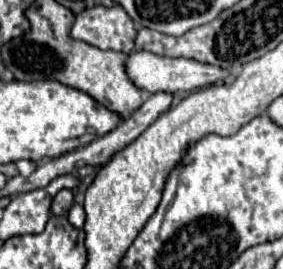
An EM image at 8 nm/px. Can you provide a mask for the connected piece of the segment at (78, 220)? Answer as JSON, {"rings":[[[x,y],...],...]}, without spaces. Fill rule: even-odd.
{"rings":[[[74,203],[72,209],[68,211],[68,221],[70,221],[70,225],[76,227],[76,229],[82,229],[82,225],[84,225],[84,217],[86,217],[84,207],[78,205],[78,203]]]}

